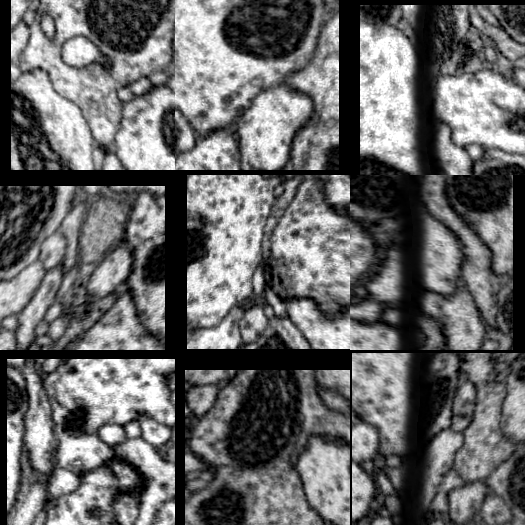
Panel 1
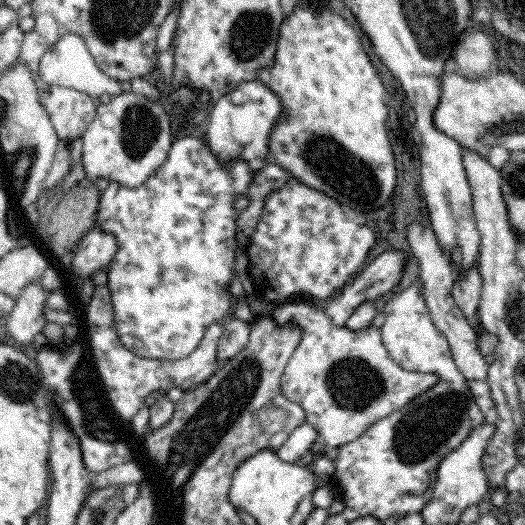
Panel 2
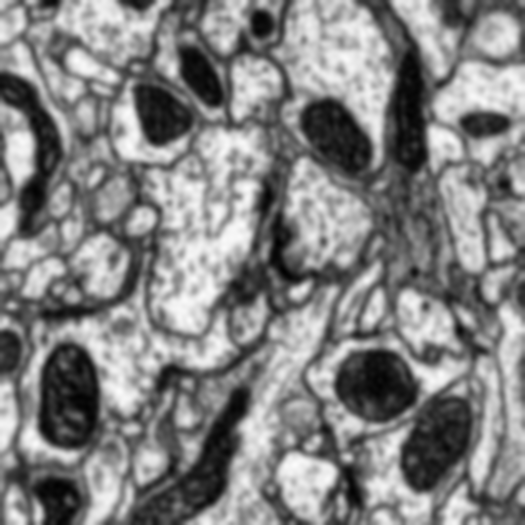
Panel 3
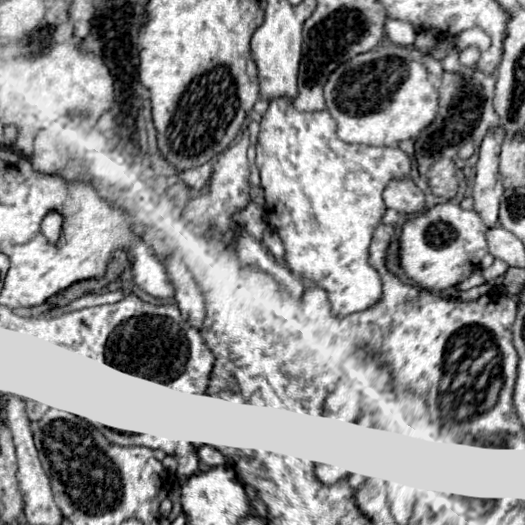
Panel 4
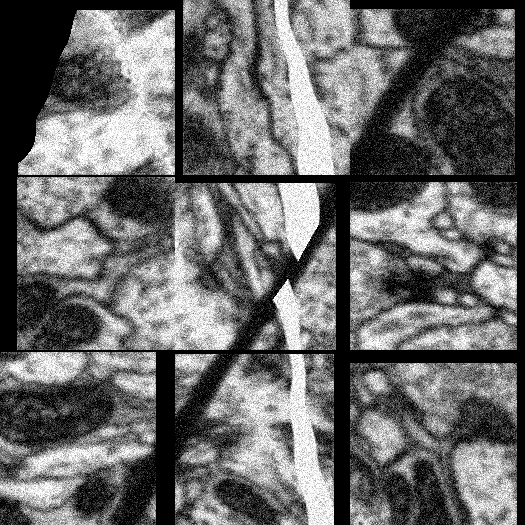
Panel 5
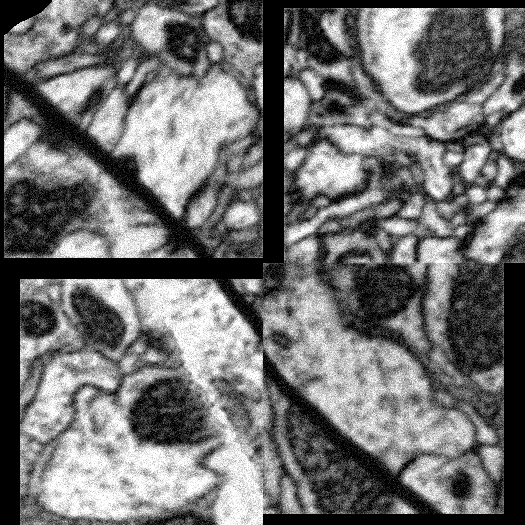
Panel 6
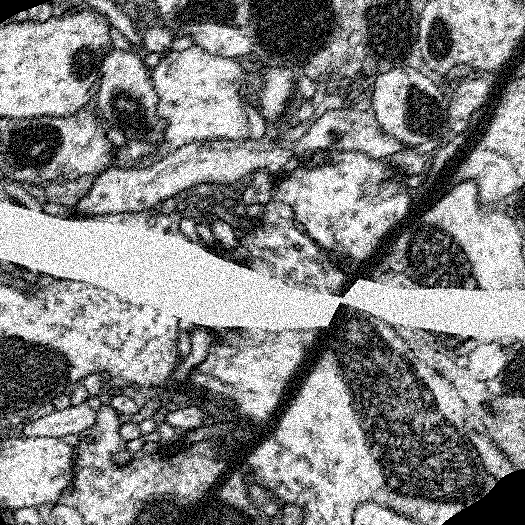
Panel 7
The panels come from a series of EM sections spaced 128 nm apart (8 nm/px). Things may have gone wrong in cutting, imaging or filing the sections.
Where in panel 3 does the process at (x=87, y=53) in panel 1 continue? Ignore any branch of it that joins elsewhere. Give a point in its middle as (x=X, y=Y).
(x=79, y=61)

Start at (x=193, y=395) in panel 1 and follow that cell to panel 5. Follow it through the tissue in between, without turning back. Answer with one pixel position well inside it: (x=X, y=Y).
(x=377, y=337)

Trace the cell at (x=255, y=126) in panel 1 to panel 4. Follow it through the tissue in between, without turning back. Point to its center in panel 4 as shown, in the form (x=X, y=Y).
(x=274, y=49)

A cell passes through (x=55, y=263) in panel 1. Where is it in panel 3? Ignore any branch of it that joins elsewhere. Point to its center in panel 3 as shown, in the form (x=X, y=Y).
(x=61, y=203)

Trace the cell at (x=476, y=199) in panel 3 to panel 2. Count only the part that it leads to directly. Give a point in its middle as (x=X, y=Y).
(x=467, y=294)

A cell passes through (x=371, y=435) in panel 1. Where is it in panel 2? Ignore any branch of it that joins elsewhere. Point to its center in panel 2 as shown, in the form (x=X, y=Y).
(x=302, y=440)

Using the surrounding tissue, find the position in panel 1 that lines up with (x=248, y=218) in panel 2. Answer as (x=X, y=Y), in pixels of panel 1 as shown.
(x=281, y=207)

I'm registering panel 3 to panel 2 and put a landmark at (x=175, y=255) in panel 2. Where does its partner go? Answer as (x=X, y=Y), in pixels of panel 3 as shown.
(x=203, y=238)

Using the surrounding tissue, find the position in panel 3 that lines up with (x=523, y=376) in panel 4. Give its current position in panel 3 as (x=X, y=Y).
(x=10, y=399)

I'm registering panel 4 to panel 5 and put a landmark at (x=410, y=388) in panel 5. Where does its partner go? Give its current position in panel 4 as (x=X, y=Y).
(x=352, y=502)

